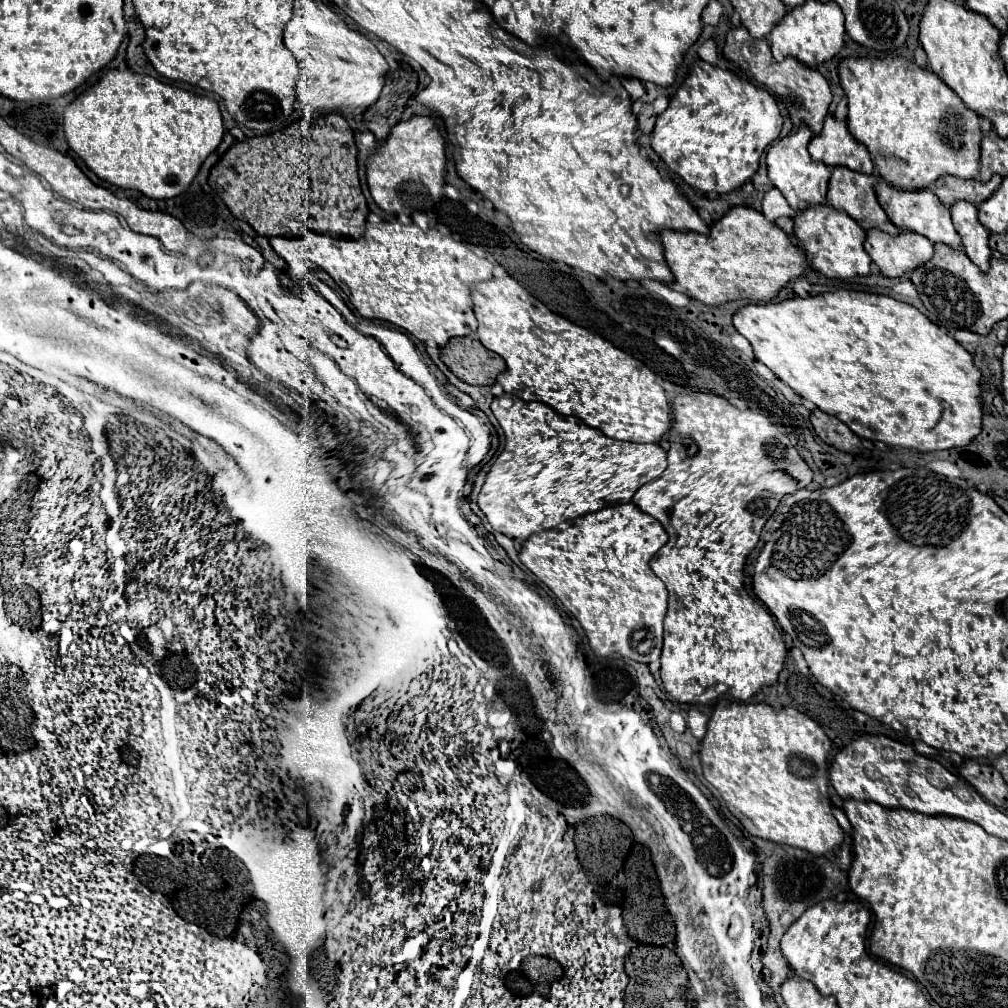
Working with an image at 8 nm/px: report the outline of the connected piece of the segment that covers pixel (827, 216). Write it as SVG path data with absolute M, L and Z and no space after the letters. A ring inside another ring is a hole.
M825 203L819 207L807 207L803 211L797 211L793 223L795 223L795 237L799 239L799 247L807 253L813 269L821 271L831 279L851 279L855 275L869 273L871 257L863 249L865 229L859 227L855 219L849 219L847 213L837 211L835 207Z

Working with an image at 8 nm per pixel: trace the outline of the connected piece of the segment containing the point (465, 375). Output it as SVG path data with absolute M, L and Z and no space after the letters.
M455 337L441 349L445 365L469 385L493 385L497 375L507 369L503 357L487 351L479 339Z

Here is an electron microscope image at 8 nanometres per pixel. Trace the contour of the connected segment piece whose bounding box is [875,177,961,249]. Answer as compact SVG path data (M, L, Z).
M877 177L875 193L877 193L881 207L885 209L889 219L899 229L911 229L915 233L925 235L931 243L945 243L953 249L961 249L961 239L951 223L951 213L947 207L943 207L943 203L939 203L939 197L931 189L927 189L927 191L895 191L895 187L891 187L889 183L883 183L883 179Z

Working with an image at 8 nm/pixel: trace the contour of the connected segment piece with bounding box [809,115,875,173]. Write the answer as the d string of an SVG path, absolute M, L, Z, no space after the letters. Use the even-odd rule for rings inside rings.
M827 115L823 131L811 139L809 153L825 165L843 165L861 173L873 173L875 169L867 147L853 139L847 121L833 115Z

